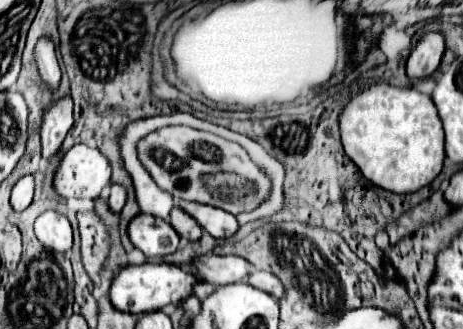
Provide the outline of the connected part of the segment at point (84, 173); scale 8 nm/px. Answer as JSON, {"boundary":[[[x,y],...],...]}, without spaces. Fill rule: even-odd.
{"boundary":[[[75,144],[63,154],[53,176],[53,188],[63,198],[97,198],[109,186],[109,160],[87,144]]]}

